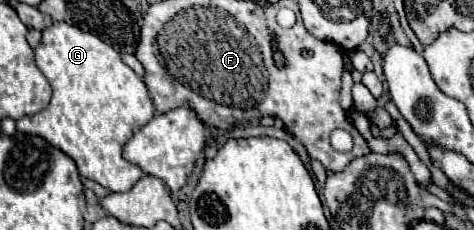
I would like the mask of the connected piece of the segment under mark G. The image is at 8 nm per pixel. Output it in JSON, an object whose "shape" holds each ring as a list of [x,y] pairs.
{"shape":[[[53,22],[49,28],[43,30],[43,38],[35,48],[35,64],[49,80],[53,88],[53,98],[45,110],[17,120],[17,130],[23,134],[37,134],[57,150],[65,152],[77,164],[77,170],[83,178],[95,180],[109,192],[127,192],[143,176],[143,172],[137,166],[123,160],[123,144],[155,114],[153,102],[147,96],[149,92],[143,80],[127,64],[123,64],[119,52],[113,46],[65,22]]]}

